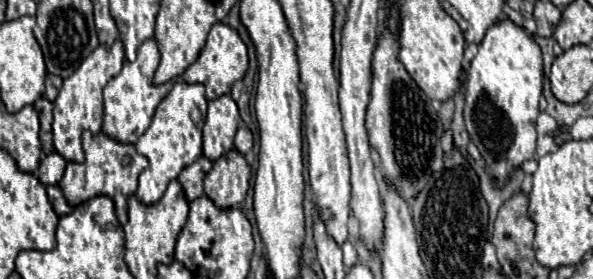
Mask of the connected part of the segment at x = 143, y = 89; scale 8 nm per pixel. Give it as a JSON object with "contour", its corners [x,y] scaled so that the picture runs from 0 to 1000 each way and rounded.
{"contour":[[[246,140],[233,168],[233,204],[226,226],[209,219],[202,269],[185,283],[175,312],[175,448],[172,470],[202,513],[226,513],[256,441],[256,412],[266,369],[290,319],[293,283],[273,305],[260,305],[260,254],[270,226],[270,183],[263,140]]]}

